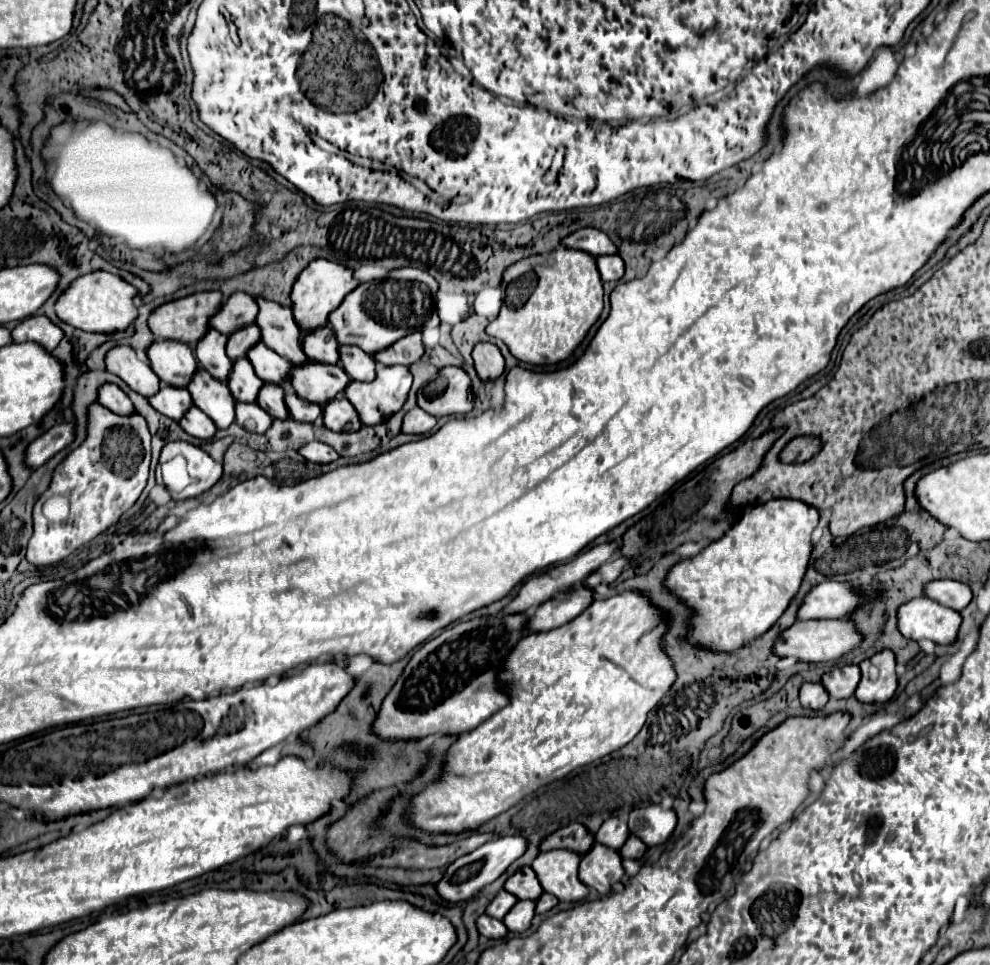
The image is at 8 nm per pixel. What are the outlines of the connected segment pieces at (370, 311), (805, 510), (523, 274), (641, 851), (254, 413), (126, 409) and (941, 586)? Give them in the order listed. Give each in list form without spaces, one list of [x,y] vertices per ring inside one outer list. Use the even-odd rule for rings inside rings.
[[[401,266],[389,272],[381,282],[369,282],[357,286],[345,296],[341,306],[329,316],[329,324],[337,336],[339,346],[359,346],[367,354],[377,354],[389,348],[403,336],[419,332],[435,312],[433,292],[439,290],[439,282],[421,268]]]
[[[775,498],[743,510],[741,518],[723,538],[709,544],[697,556],[685,558],[677,566],[673,566],[667,574],[665,584],[697,612],[691,618],[691,638],[699,646],[717,652],[735,652],[745,642],[763,636],[773,624],[777,624],[783,612],[789,608],[789,602],[797,596],[807,574],[813,554],[811,534],[817,528],[817,520],[819,512],[813,506],[801,500]]]
[[[567,246],[513,262],[503,272],[503,286],[505,302],[499,316],[487,326],[487,334],[503,340],[511,354],[527,364],[565,360],[603,310],[603,282],[595,256]]]
[[[629,836],[629,842],[625,842],[625,846],[619,850],[623,858],[637,858],[641,860],[647,852],[647,846],[637,838],[637,836]]]
[[[237,402],[237,420],[235,420],[241,428],[249,430],[249,432],[257,432],[257,434],[265,434],[271,424],[273,418],[257,404],[257,406],[249,406],[249,404],[241,404]]]
[[[115,384],[101,386],[101,390],[99,390],[99,404],[103,404],[105,408],[109,408],[111,412],[121,414],[121,416],[135,414],[135,408],[133,408],[129,396]]]
[[[935,580],[925,588],[927,598],[941,602],[953,610],[963,610],[973,600],[973,592],[967,584],[957,580]]]

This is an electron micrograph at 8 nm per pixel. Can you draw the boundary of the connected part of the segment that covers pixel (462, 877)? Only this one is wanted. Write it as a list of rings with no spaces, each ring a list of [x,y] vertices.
[[[501,836],[501,838],[495,838],[495,840],[485,842],[483,846],[479,846],[471,854],[465,854],[465,856],[457,858],[447,868],[447,874],[441,878],[441,882],[437,882],[439,896],[443,900],[449,900],[449,902],[469,900],[481,888],[485,888],[487,884],[495,882],[517,858],[521,858],[525,854],[525,850],[527,850],[527,844],[529,844],[527,838],[523,838],[523,836]]]

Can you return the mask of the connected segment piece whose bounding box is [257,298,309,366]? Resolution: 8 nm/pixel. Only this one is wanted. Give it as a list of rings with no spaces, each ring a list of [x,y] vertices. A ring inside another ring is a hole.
[[[257,298],[257,304],[257,326],[261,326],[261,340],[279,356],[287,358],[293,366],[307,364],[309,358],[301,348],[303,334],[297,330],[291,310],[277,306],[275,302],[263,302],[263,298]]]

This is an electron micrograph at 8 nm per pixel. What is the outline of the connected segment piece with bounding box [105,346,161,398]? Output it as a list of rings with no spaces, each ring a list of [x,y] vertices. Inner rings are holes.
[[[117,346],[113,348],[105,358],[107,370],[117,374],[129,388],[139,392],[145,398],[151,398],[159,392],[161,382],[153,368],[143,362],[137,352],[129,346]]]

